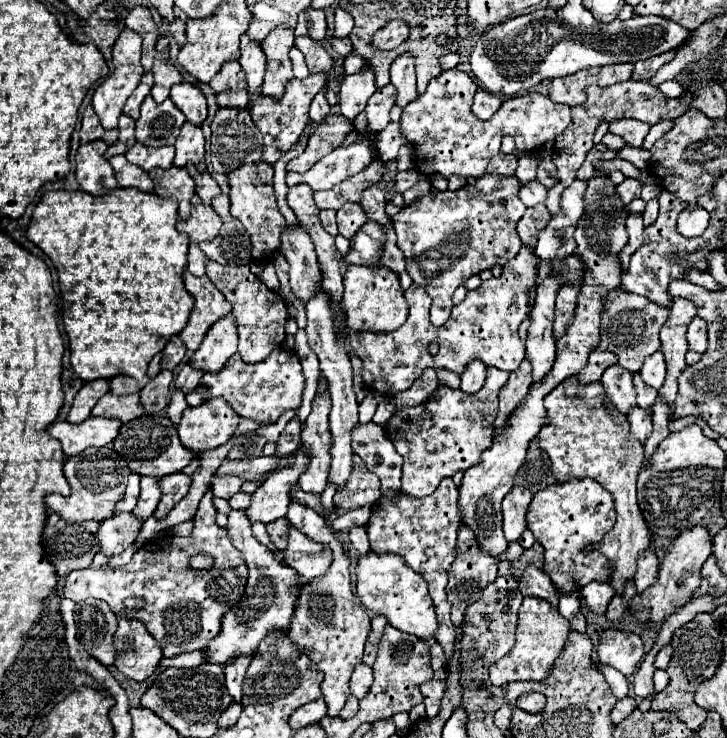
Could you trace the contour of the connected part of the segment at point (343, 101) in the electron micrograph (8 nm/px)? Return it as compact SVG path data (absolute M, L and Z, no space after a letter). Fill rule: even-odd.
M371 66L363 68L363 72L355 72L341 80L339 92L339 112L353 120L359 112L363 112L367 100L377 90L375 86L375 72Z

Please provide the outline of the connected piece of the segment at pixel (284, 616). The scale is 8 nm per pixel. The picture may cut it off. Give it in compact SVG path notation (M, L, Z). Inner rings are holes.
M233 510L229 514L229 526L227 526L229 538L233 542L233 546L243 554L243 560L247 562L249 568L249 580L245 586L245 592L237 604L237 608L231 608L231 612L227 612L227 616L223 616L223 624L221 624L221 632L219 636L215 636L215 640L211 640L207 644L205 652L205 662L211 664L229 664L231 660L239 658L239 656L255 656L259 642L265 640L265 636L269 634L287 634L291 618L295 614L295 604L297 604L297 596L303 588L303 582L299 582L299 574L277 562L271 552L255 540L255 536L251 534L251 520L247 520L247 510Z

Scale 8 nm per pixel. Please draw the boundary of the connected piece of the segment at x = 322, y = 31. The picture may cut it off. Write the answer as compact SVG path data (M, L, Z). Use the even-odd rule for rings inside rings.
M309 8L309 32L307 32L315 42L321 42L327 34L327 22L323 10L313 10Z

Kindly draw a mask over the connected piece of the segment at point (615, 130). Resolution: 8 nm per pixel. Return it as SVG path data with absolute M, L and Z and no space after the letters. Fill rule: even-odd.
M621 118L621 120L613 120L609 124L609 132L621 136L627 142L627 146L639 146L649 132L649 124L643 124L641 120Z

